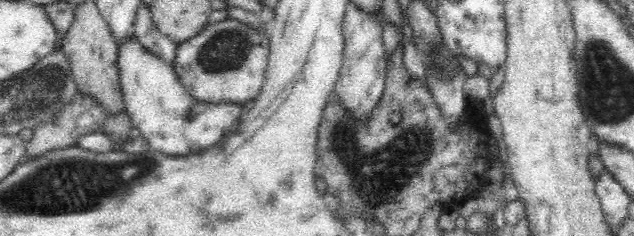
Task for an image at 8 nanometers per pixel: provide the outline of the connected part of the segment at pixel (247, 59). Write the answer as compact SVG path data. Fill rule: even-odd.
M228 17L208 23L197 35L178 43L173 66L184 88L202 103L235 102L243 105L262 89L269 52L267 31L253 29Z

